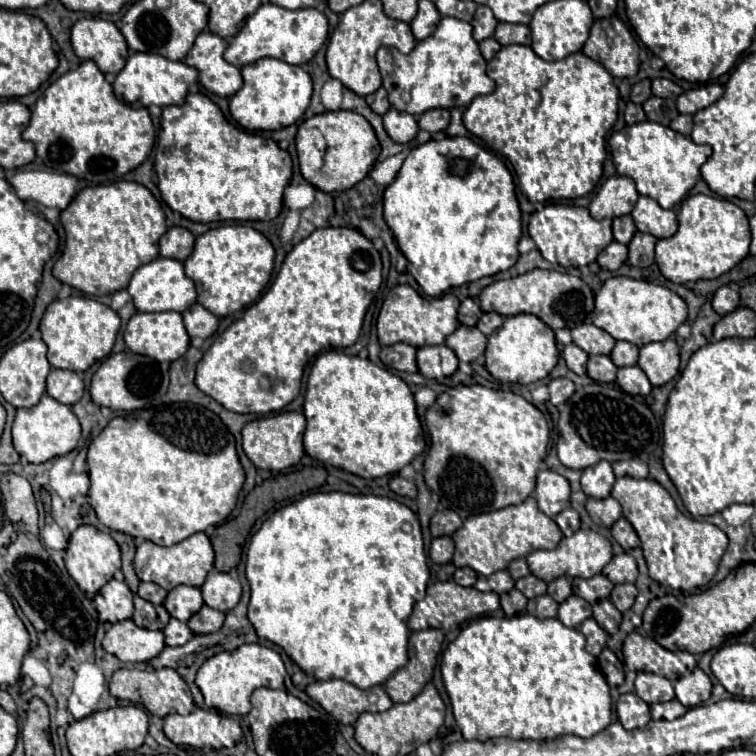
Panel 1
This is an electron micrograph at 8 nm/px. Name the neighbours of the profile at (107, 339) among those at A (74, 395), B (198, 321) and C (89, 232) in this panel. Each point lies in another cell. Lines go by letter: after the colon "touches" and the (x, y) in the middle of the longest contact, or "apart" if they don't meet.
A: touches (66, 369)
B: apart
C: touches (85, 295)

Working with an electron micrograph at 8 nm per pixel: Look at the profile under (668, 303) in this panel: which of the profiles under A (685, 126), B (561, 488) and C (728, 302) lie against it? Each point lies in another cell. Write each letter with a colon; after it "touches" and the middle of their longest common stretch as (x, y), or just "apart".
A: apart
B: apart
C: apart

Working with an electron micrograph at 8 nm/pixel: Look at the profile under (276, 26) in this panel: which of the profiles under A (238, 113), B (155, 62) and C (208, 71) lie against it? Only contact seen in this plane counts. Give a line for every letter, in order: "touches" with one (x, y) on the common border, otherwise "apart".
A: touches (273, 57)
B: apart
C: touches (228, 61)

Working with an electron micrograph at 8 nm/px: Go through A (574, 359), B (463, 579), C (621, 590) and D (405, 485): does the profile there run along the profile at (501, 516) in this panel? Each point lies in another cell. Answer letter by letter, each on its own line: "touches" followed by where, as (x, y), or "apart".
A: apart
B: touches (469, 567)
C: apart
D: apart

